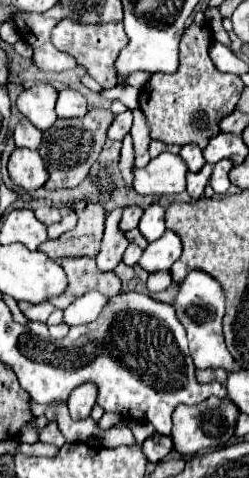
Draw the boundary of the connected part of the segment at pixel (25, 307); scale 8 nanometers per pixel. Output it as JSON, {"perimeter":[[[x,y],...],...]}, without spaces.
{"perimeter":[[[19,302],[19,308],[29,320],[37,320],[37,322],[45,322],[49,318],[49,314],[55,310],[55,306],[51,302],[41,302],[41,304]]]}

